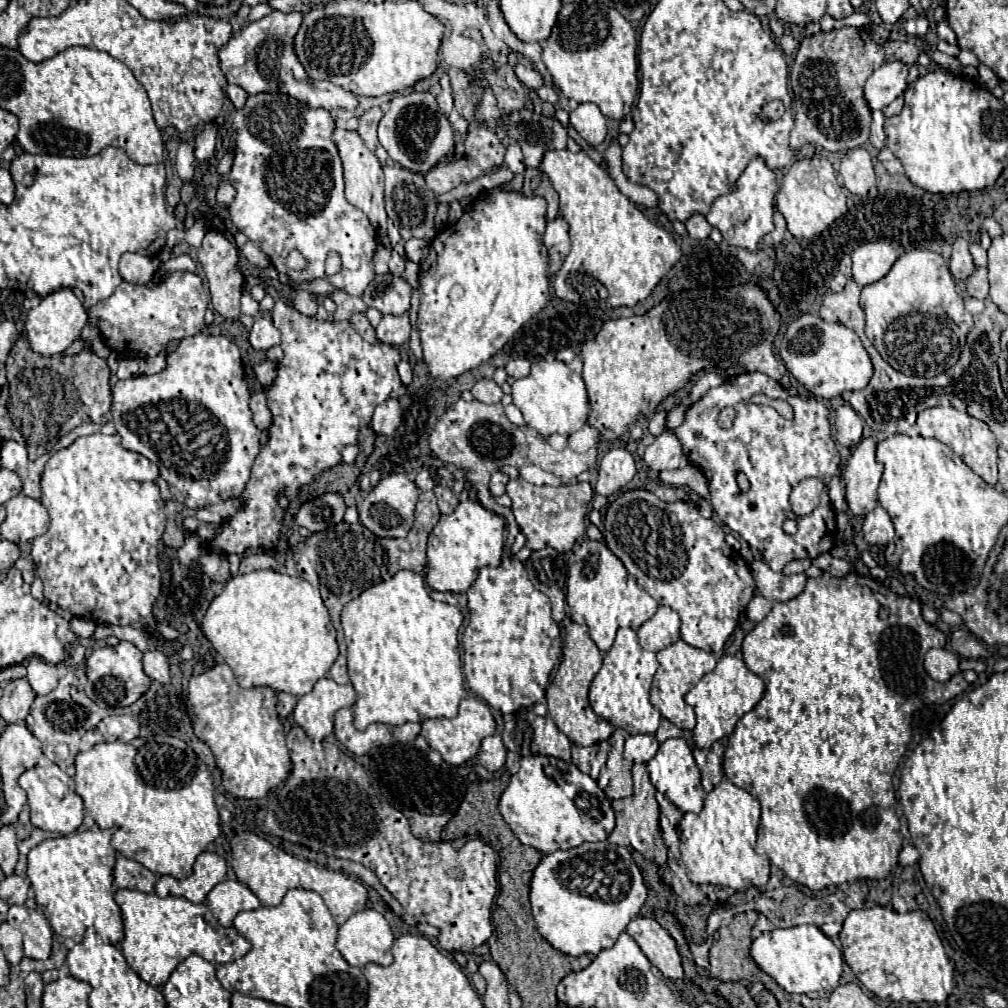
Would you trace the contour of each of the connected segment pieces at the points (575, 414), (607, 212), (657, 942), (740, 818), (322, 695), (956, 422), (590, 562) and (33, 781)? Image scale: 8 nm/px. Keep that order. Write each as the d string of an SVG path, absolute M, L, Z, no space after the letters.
M537 361L531 373L513 383L513 405L523 413L525 423L539 435L549 437L553 433L569 435L585 425L589 403L585 383L579 373L573 373L563 361Z
M569 149L547 151L543 155L539 171L549 177L553 189L559 193L559 211L569 225L569 237L571 237L571 253L563 261L563 267L559 269L553 281L555 295L571 303L595 301L601 309L611 309L619 305L633 307L639 301L643 301L655 289L661 277L679 261L681 249L675 243L675 239L667 231L651 223L635 207L635 203L631 203L617 189L617 185L609 179L609 175L587 153L583 151L573 153Z
M635 917L627 925L627 933L635 939L651 965L655 965L667 979L683 977L681 957L677 953L675 941L655 919Z
M723 779L713 791L707 793L705 805L699 813L685 813L681 823L677 825L679 841L681 841L681 859L687 867L687 875L693 883L711 883L731 889L747 889L751 885L761 887L769 881L769 859L755 853L755 837L757 827L761 821L761 805L757 797L747 793L745 789L729 783L729 779Z
M329 677L315 683L313 691L303 695L293 711L293 719L313 741L323 741L333 733L333 717L343 707L353 707L357 691L351 685L339 685Z
M931 407L921 411L917 417L917 429L921 437L933 437L951 447L965 461L965 465L971 467L989 485L997 483L997 441L983 421L957 411L955 407Z
M585 539L577 545L569 557L569 573L566 581L566 602L569 616L576 623L589 627L591 639L605 653L611 649L615 631L621 625L639 629L657 611L657 601L643 591L635 579L627 573L623 563L607 549L605 543Z
M57 765L33 767L19 777L19 785L25 789L31 809L31 823L49 833L69 835L83 823L83 801L75 793L75 781Z

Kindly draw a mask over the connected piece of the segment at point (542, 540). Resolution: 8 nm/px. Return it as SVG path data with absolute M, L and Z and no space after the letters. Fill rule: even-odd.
M511 479L507 483L507 495L511 497L513 515L527 537L527 547L531 551L539 551L543 547L553 547L559 553L567 553L573 549L577 541L585 537L585 519L589 513L589 505L593 499L593 489L589 483L569 483L559 487L537 487L521 479Z

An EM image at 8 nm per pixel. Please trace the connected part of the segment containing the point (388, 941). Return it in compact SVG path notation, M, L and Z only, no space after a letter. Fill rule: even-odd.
M365 909L339 927L337 949L353 967L361 969L367 963L387 967L393 963L393 941L395 937L387 919L375 909Z

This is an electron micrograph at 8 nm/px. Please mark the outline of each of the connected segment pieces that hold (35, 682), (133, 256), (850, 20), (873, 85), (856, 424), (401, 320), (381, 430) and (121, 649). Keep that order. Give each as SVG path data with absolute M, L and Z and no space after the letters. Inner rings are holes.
M31 657L27 663L27 681L37 695L47 695L57 687L55 665L45 663L39 657Z
M125 253L119 261L119 275L135 285L147 285L155 271L159 269L161 261L157 257L145 257L139 253Z
M855 11L851 17L845 17L845 19L837 21L837 27L841 27L841 25L853 25L853 27L869 27L869 25L871 25L871 21L869 21L869 17L867 17L865 13L861 13L861 11Z
M887 61L881 65L865 83L865 99L869 107L873 111L883 109L893 99L903 95L907 89L907 73L909 67L901 61Z
M841 405L835 411L835 437L841 445L851 447L861 441L863 419L853 411L851 405Z
M405 311L405 315L383 315L381 323L377 325L377 339L387 343L387 345L403 345L409 341L409 331L411 331L411 323L409 323L409 311Z
M387 399L375 407L371 427L379 435L391 435L402 421L402 410L397 399Z
M121 641L117 647L103 647L93 651L87 657L87 667L85 667L87 671L85 693L89 695L89 699L93 699L101 707L133 705L149 689L149 683L151 683L151 679L143 671L141 659L143 659L143 653L127 641Z

